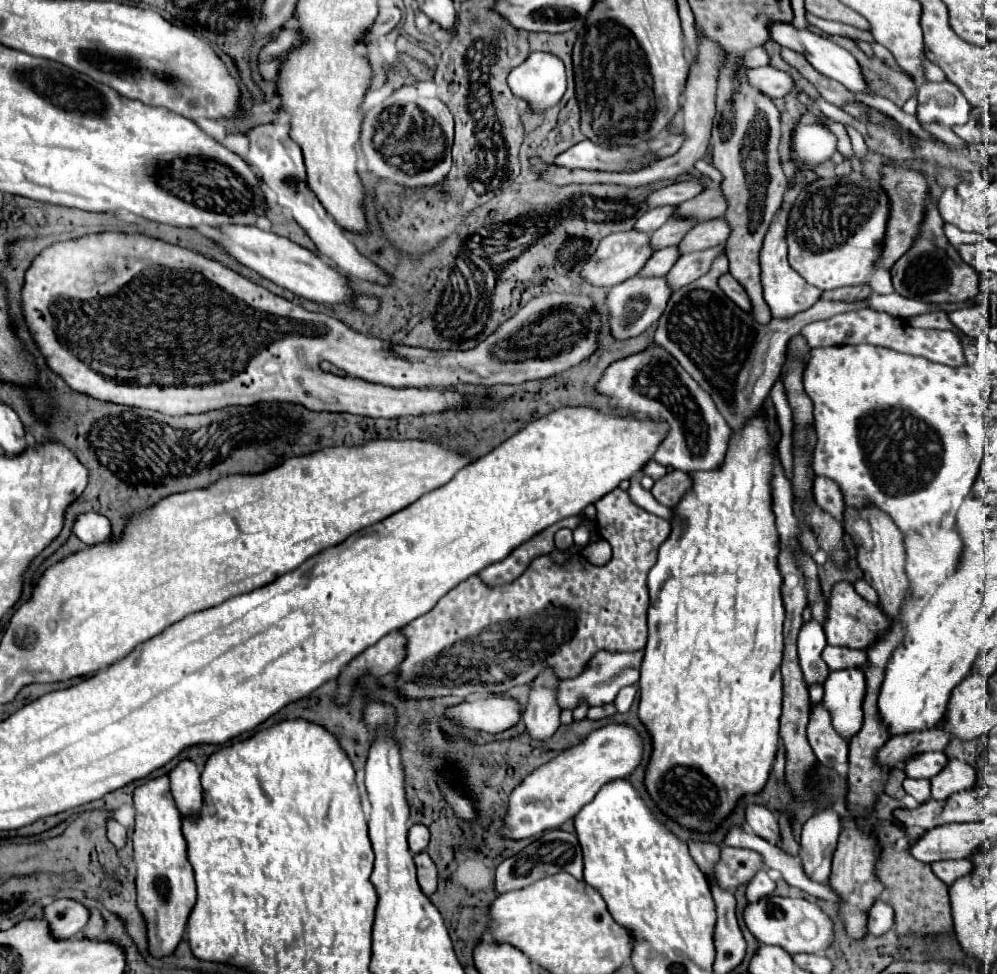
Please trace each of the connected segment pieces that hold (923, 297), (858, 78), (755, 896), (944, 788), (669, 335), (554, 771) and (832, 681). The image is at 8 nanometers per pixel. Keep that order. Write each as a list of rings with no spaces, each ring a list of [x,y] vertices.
[[[927,176],[929,186],[931,186],[931,204],[927,206],[927,216],[923,222],[921,236],[917,238],[915,246],[907,250],[891,268],[891,278],[893,278],[893,288],[897,294],[905,298],[915,298],[921,302],[933,302],[933,304],[943,304],[943,302],[963,302],[969,298],[975,298],[981,288],[979,288],[979,274],[975,268],[967,266],[957,250],[949,244],[949,240],[943,234],[943,218],[939,216],[937,210],[937,200],[941,196],[939,186],[931,176]]]
[[[769,22],[769,36],[771,40],[775,40],[779,46],[783,48],[791,48],[795,52],[799,52],[801,56],[805,56],[809,60],[809,64],[819,70],[821,74],[825,74],[827,78],[833,78],[837,82],[841,82],[845,88],[853,90],[853,92],[861,92],[861,94],[871,94],[871,90],[867,90],[867,82],[863,82],[863,72],[859,70],[859,64],[855,64],[855,58],[843,50],[841,46],[837,46],[835,42],[831,42],[829,38],[817,36],[809,30],[799,30],[789,22]]]
[[[759,870],[759,874],[755,874],[753,880],[751,880],[749,886],[747,886],[747,900],[749,900],[749,902],[757,902],[757,900],[761,900],[763,896],[771,894],[773,890],[775,890],[775,882],[767,876],[765,870]]]
[[[953,758],[947,762],[947,766],[935,778],[931,778],[931,798],[947,800],[955,792],[973,788],[975,782],[977,782],[975,768]]]
[[[727,256],[717,258],[715,266],[711,266],[703,278],[673,292],[663,316],[657,322],[655,342],[665,348],[707,394],[711,394],[719,414],[725,418],[729,428],[741,430],[755,414],[759,414],[765,398],[769,396],[769,390],[779,378],[787,342],[797,336],[809,322],[825,320],[849,310],[867,308],[867,304],[859,302],[859,306],[843,306],[843,302],[819,300],[811,310],[797,314],[787,322],[773,320],[769,324],[759,324],[753,316],[739,310],[739,306],[735,306],[735,302],[731,302],[719,288],[717,280],[725,272]]]
[[[607,724],[599,730],[593,730],[581,744],[541,764],[537,770],[533,770],[533,774],[513,788],[499,834],[511,840],[525,840],[545,830],[561,828],[593,800],[601,786],[619,778],[627,778],[641,762],[641,750],[641,738],[631,726]]]
[[[839,670],[831,672],[823,684],[823,706],[831,714],[831,724],[835,732],[849,740],[863,724],[863,696],[865,696],[865,676],[861,670]]]

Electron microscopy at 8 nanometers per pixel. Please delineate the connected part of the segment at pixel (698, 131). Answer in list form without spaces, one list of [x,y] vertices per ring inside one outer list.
[[[697,30],[697,56],[691,60],[689,66],[689,76],[687,76],[687,84],[685,84],[685,92],[683,92],[683,112],[685,112],[685,142],[679,148],[677,154],[673,154],[671,158],[663,158],[647,168],[641,168],[637,172],[587,172],[587,170],[567,170],[567,168],[547,168],[547,164],[543,164],[541,160],[533,158],[531,164],[541,170],[541,176],[545,182],[551,184],[597,184],[597,182],[607,182],[607,184],[625,184],[625,186],[643,186],[643,184],[651,184],[657,180],[667,180],[667,178],[675,178],[679,174],[685,174],[689,168],[693,168],[693,164],[705,154],[709,138],[711,138],[711,122],[715,116],[715,90],[717,90],[717,78],[719,78],[719,70],[721,66],[727,62],[727,54],[723,52],[723,48],[719,44],[715,44],[713,40],[709,40],[703,32]]]

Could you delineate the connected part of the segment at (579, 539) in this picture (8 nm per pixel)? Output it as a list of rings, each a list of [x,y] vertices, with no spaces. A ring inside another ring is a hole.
[[[585,518],[585,522],[573,532],[573,540],[575,540],[577,546],[585,546],[585,544],[589,542],[589,528],[591,528],[591,526],[593,526],[593,522]]]

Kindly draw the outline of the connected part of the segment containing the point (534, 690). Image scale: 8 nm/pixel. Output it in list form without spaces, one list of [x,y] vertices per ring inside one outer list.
[[[545,670],[529,686],[531,692],[527,710],[523,714],[523,722],[525,722],[525,732],[535,742],[545,742],[559,728],[561,710],[555,706],[555,682],[559,682],[559,678],[553,676],[551,670]]]

